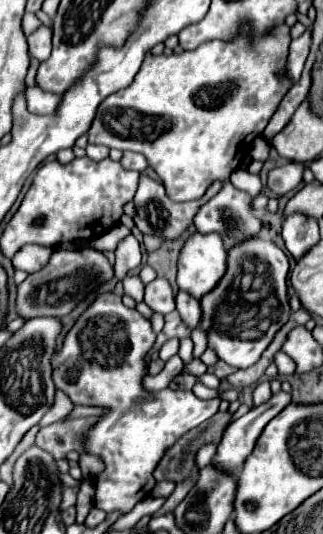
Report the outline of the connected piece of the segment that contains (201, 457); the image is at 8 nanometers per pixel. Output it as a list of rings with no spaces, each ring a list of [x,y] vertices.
[[[209,444],[203,446],[196,454],[196,464],[199,469],[203,469],[210,464],[212,458],[216,453],[216,445]]]

